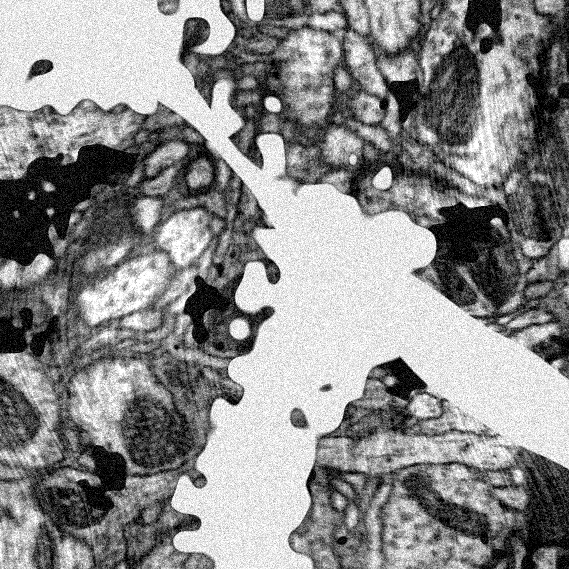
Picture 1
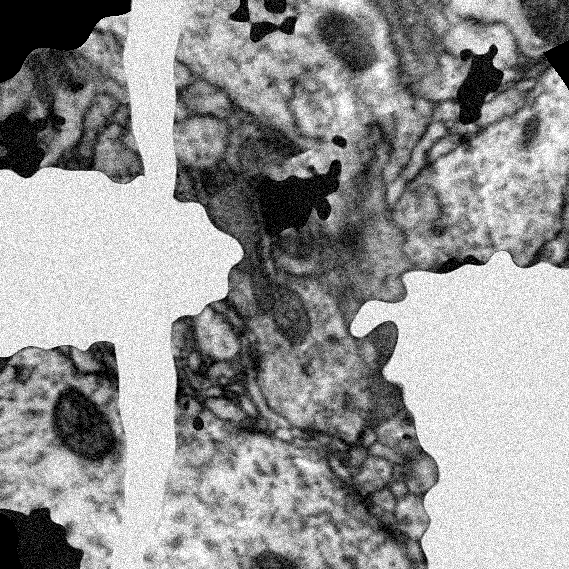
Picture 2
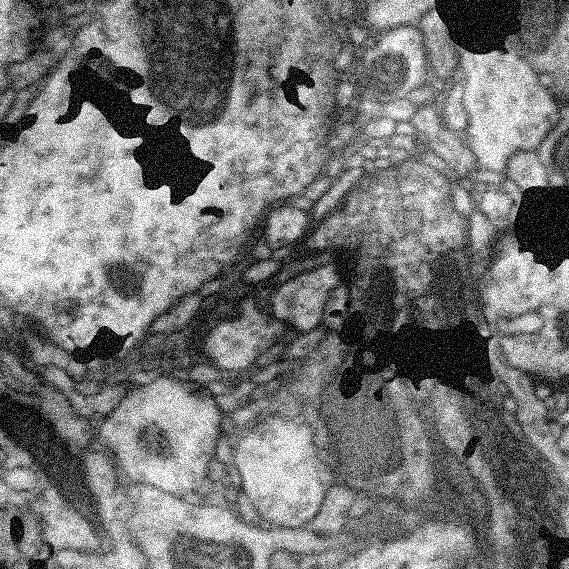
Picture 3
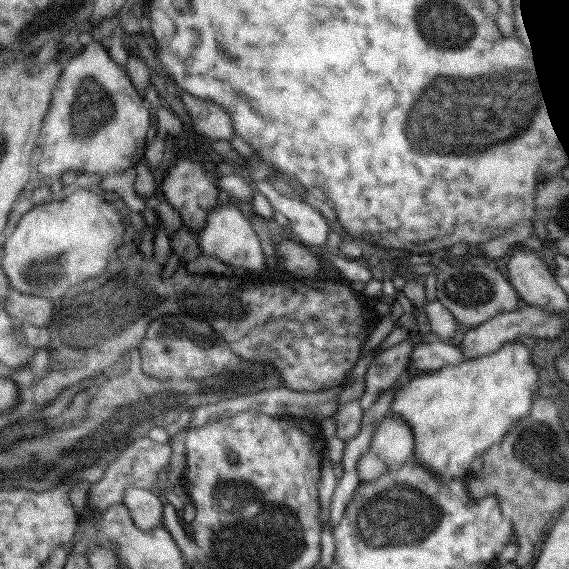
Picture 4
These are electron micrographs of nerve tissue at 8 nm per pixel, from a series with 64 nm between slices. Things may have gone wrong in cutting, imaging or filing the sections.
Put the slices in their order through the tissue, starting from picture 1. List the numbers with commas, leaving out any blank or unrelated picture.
1, 4, 3, 2

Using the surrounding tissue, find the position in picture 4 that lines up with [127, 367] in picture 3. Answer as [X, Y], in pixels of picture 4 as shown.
[148, 75]

